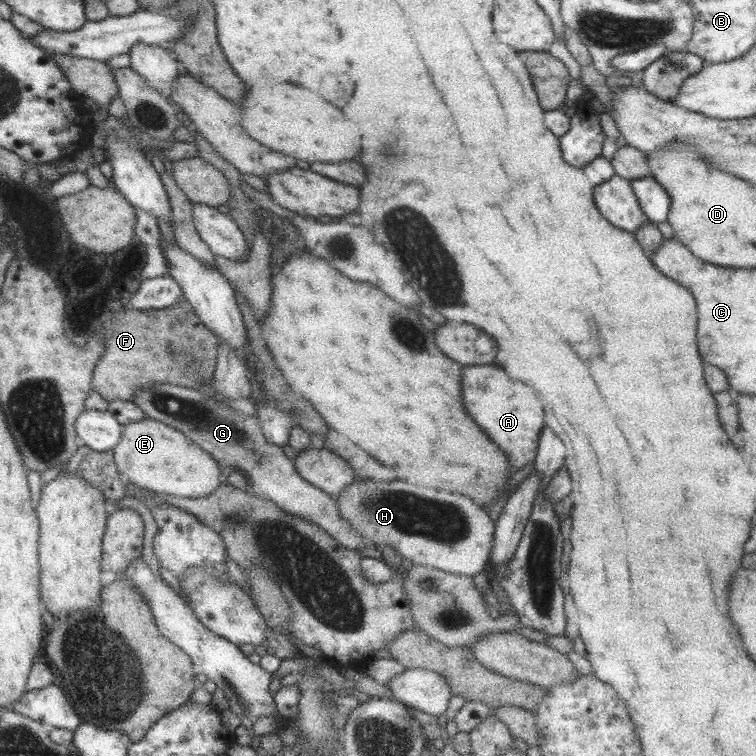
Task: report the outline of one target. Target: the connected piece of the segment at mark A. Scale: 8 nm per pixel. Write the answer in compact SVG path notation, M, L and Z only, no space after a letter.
M465 366L461 374L461 402L475 424L497 444L508 460L508 472L531 464L535 459L537 436L543 428L541 402L527 384L511 380L495 366Z

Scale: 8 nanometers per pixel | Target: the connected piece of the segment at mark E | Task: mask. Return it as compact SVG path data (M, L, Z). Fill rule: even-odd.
M147 417L121 425L120 439L113 445L117 473L139 489L171 496L193 498L215 490L221 467L182 432Z

